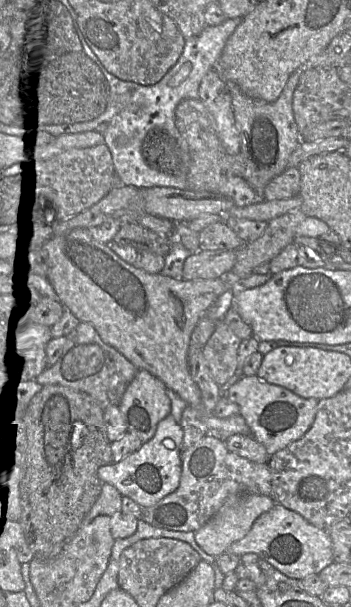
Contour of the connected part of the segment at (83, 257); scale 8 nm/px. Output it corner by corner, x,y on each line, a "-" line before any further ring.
73,229
63,237
57,237
46,247
49,277
56,297
67,311
80,322
90,323
103,342
114,347
138,369
145,369
158,377
167,388
177,392
189,405
203,410
199,386
190,374
188,351
191,335
199,321
217,299
228,291
233,295
240,279
231,271
216,279
177,280
163,274
150,274
122,260
109,245
91,237
87,229

